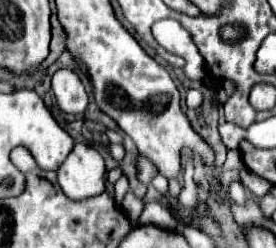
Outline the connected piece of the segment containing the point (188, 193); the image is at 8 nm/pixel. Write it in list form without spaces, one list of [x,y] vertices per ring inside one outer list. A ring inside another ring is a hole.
[[[191,157],[187,159],[187,167],[183,167],[183,177],[185,177],[185,183],[183,183],[183,189],[179,193],[179,203],[183,207],[193,207],[197,201],[199,201],[199,195],[197,195],[197,185],[193,183],[193,165],[191,165]]]

